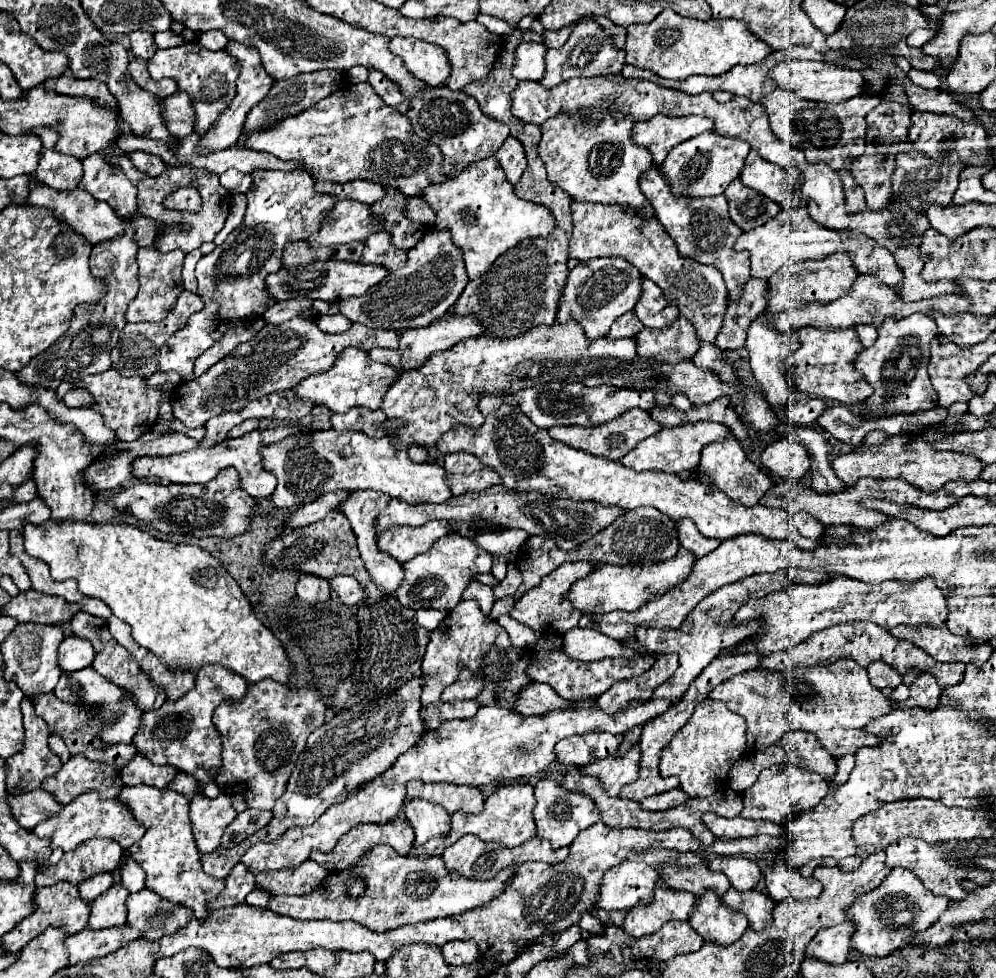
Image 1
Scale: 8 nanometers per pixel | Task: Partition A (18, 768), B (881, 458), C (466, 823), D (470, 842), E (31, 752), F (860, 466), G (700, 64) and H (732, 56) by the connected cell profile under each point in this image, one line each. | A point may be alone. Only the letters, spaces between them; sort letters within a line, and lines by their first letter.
A E
B F
C
D
G H

